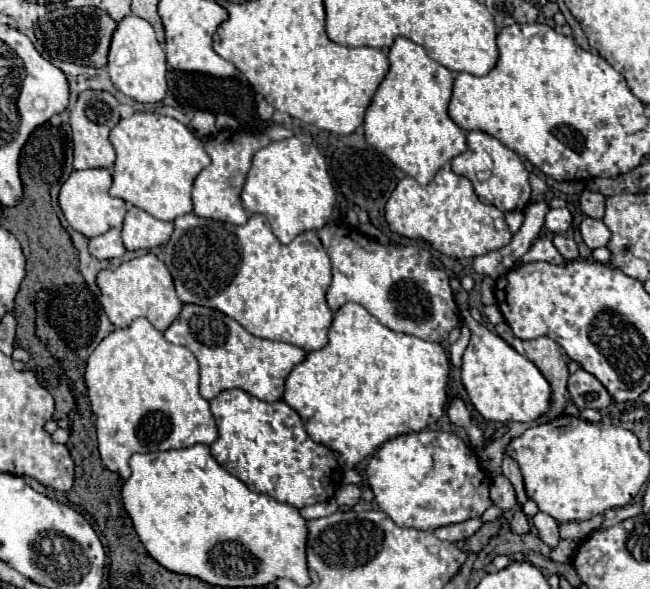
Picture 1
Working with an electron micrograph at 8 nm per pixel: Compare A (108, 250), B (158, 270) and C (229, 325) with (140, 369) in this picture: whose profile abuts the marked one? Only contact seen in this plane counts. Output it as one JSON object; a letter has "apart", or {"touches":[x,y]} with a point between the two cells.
{"A":"apart","B":{"touches":[148,322]},"C":{"touches":[195,359]}}

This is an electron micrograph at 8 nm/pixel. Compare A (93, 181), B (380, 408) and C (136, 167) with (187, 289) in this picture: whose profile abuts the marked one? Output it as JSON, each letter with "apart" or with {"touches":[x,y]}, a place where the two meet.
{"A":"apart","B":{"touches":[327,336]},"C":{"touches":[182,214]}}

